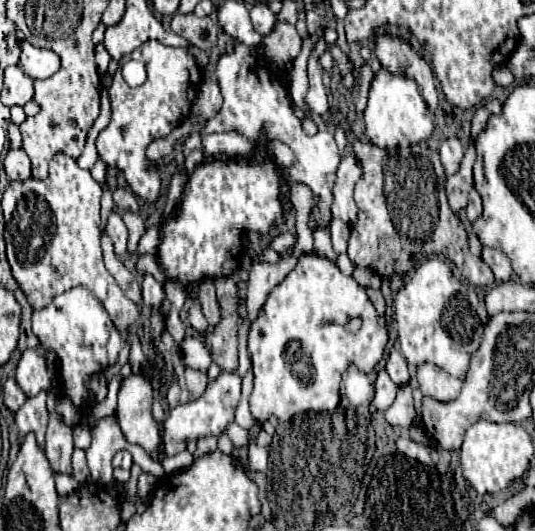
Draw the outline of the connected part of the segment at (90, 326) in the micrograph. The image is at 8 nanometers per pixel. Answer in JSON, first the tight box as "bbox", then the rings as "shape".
{"bbox":[33,286,115,410],"shape":[[[83,286],[71,288],[59,296],[55,296],[47,308],[33,312],[33,334],[41,340],[43,348],[57,352],[59,390],[63,394],[67,394],[77,408],[85,406],[85,410],[87,410],[93,406],[93,400],[89,398],[87,388],[85,388],[85,378],[89,374],[101,372],[109,366],[105,344],[107,344],[113,328],[115,326],[107,314],[107,310],[103,310],[101,302]]]}

